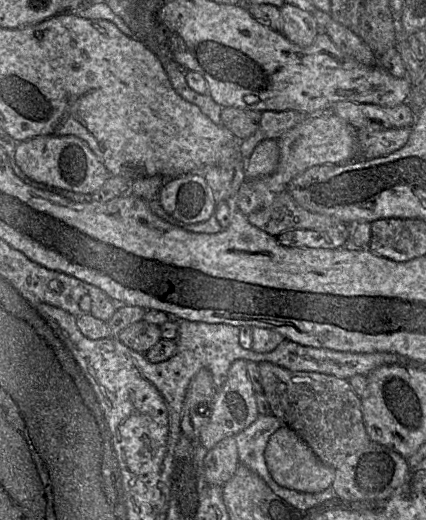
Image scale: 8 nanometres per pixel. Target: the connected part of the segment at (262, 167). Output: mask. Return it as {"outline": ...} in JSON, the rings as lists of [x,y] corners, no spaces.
{"outline":[[[275,139],[261,141],[247,160],[243,162],[246,179],[266,176],[274,171],[279,160],[279,148]]]}

